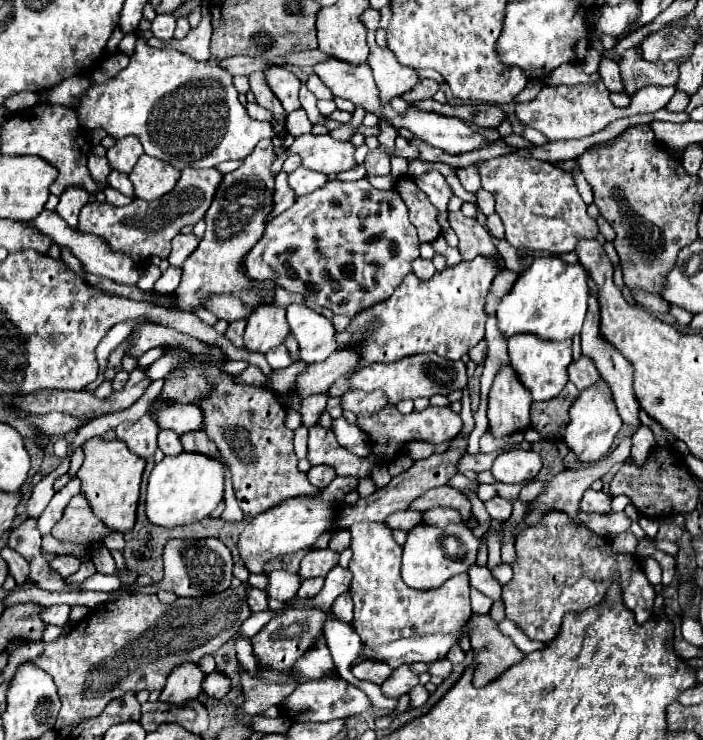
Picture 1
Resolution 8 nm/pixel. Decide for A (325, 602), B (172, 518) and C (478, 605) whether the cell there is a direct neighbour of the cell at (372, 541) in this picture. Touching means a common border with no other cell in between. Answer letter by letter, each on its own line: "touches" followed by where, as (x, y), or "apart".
A: touches (351, 578)
B: apart
C: touches (469, 599)

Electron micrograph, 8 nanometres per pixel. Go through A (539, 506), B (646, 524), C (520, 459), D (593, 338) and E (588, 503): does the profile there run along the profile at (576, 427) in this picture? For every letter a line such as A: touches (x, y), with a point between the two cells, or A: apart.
A: touches (602, 457)
B: apart
C: apart
D: touches (613, 398)
E: apart

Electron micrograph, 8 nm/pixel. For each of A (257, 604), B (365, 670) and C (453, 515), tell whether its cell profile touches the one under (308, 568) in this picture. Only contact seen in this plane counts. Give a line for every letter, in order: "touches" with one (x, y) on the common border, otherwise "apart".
A: apart
B: apart
C: apart

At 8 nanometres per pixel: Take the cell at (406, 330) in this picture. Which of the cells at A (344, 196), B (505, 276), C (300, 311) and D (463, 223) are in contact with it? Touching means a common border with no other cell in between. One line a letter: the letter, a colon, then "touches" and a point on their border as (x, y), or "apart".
A: touches (382, 300)
B: touches (488, 291)
C: touches (336, 340)
D: touches (476, 257)

